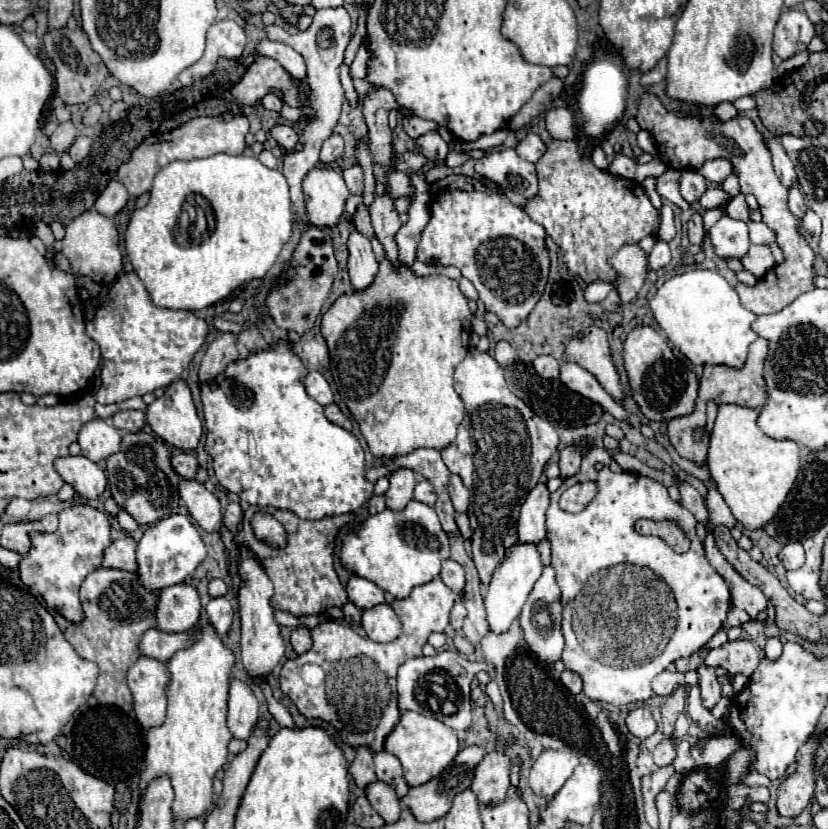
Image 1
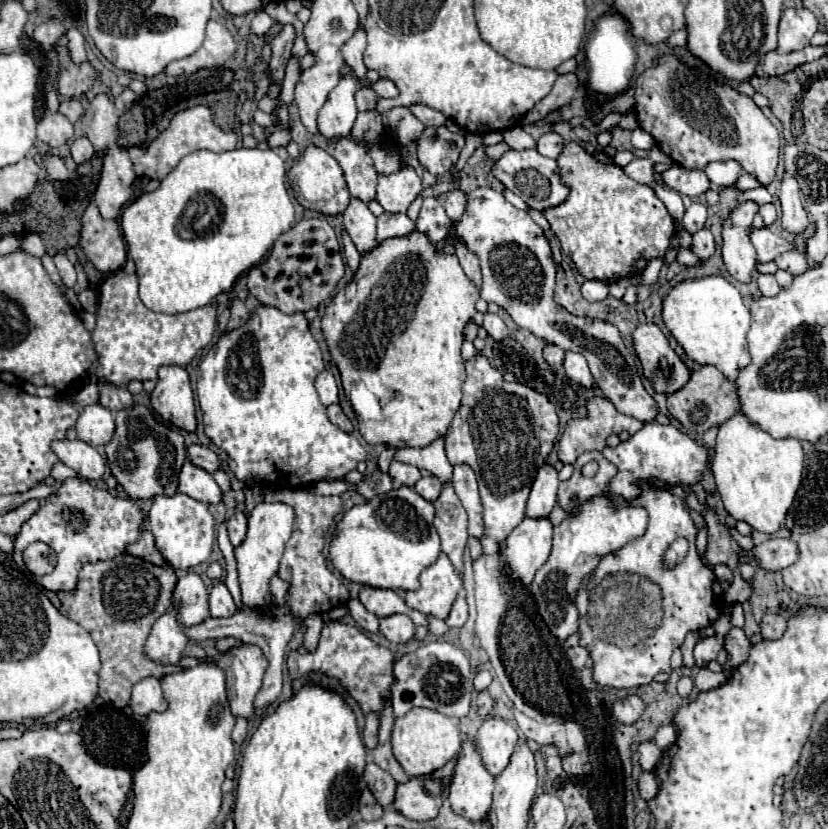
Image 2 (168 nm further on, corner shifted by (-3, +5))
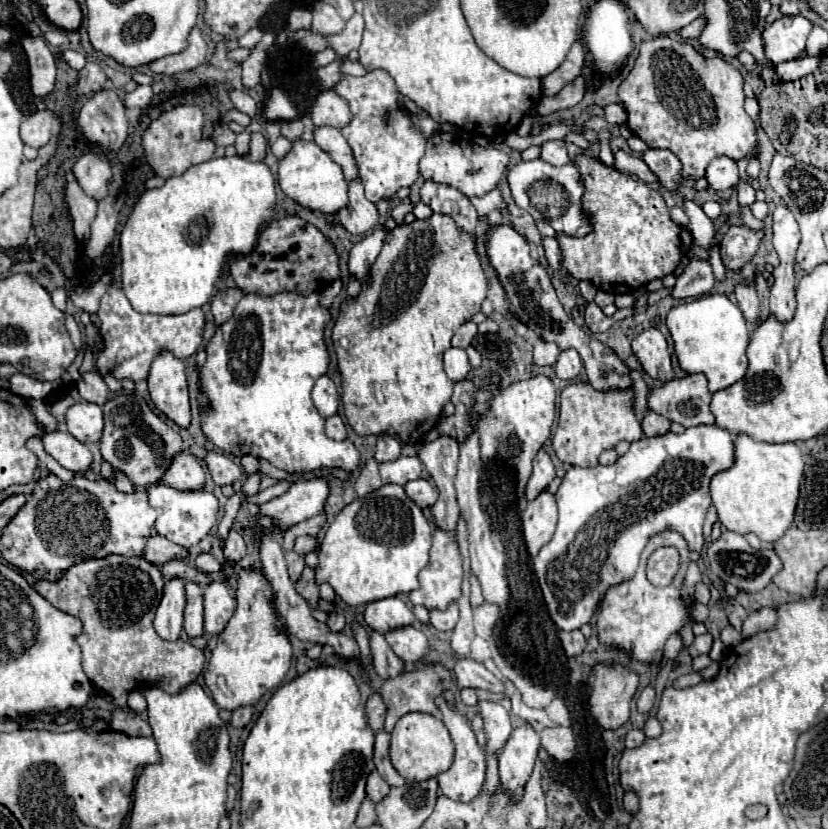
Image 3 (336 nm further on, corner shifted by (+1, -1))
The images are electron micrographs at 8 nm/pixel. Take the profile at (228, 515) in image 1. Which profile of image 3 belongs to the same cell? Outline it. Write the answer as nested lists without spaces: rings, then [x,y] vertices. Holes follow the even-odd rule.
[[[230,530],[230,536],[228,536],[226,546],[224,546],[226,560],[236,564],[240,558],[244,558],[244,554],[246,554],[246,542],[244,542],[242,534],[238,530]]]

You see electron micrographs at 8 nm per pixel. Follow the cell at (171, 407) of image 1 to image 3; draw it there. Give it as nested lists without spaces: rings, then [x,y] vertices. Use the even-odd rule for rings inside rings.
[[[162,352],[150,368],[148,390],[154,406],[180,428],[190,426],[190,402],[184,362],[170,352]]]

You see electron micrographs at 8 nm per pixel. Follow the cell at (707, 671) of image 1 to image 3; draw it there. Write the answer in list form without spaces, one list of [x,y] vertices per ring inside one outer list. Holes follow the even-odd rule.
[[[702,634],[702,636],[694,638],[694,642],[690,644],[688,652],[690,652],[692,658],[696,658],[696,656],[702,656],[702,654],[708,654],[710,648],[712,648],[712,636],[710,634]]]

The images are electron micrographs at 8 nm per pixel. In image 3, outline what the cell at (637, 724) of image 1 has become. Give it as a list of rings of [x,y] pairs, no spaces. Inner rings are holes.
[[[598,664],[590,676],[590,686],[592,686],[590,712],[596,718],[596,722],[606,730],[616,730],[622,724],[626,724],[630,718],[630,702],[638,688],[638,676],[630,670],[624,670],[622,666],[608,668],[604,664]]]

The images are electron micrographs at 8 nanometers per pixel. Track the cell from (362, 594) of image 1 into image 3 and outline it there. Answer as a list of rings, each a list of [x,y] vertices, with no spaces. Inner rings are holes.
[[[392,596],[392,598],[382,598],[382,600],[374,600],[366,604],[364,620],[372,630],[386,634],[388,630],[410,626],[416,618],[412,610],[400,598]]]

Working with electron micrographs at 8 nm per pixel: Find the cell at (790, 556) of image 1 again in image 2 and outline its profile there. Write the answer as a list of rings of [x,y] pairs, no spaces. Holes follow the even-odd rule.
[[[770,538],[752,550],[740,550],[738,552],[738,564],[746,562],[758,562],[762,570],[774,572],[774,570],[784,570],[790,564],[794,564],[798,558],[798,546],[790,538]]]

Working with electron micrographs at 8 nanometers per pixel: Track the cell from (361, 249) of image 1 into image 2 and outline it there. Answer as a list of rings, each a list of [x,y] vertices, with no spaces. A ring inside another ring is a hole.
[[[350,200],[344,212],[344,228],[362,254],[370,252],[376,246],[376,216],[362,200]]]

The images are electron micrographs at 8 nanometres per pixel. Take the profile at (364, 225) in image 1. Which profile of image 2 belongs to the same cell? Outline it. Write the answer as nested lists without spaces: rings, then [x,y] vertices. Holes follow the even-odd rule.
[[[338,138],[334,146],[334,158],[344,170],[350,194],[354,198],[360,198],[362,202],[374,200],[378,174],[364,146],[354,142],[352,138]]]

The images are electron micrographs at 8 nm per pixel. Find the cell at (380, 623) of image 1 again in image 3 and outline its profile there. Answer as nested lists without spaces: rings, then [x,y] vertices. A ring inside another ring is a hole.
[[[402,626],[402,628],[390,630],[384,636],[386,636],[386,642],[390,644],[390,648],[394,650],[394,654],[404,662],[418,662],[426,654],[428,640],[420,630],[416,630],[412,626]]]

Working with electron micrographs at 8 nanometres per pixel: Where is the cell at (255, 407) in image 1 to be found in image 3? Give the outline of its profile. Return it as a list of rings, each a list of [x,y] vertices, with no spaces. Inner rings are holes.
[[[316,292],[310,294],[308,298],[306,296],[298,296],[298,294],[276,294],[274,298],[260,298],[256,294],[246,294],[238,302],[238,306],[236,306],[234,316],[230,318],[230,322],[226,322],[226,324],[222,324],[222,326],[216,328],[214,336],[210,338],[210,342],[206,346],[208,358],[202,364],[202,368],[200,368],[200,392],[204,392],[204,396],[208,400],[208,408],[204,408],[202,414],[200,414],[200,424],[202,424],[204,436],[216,448],[220,448],[222,452],[232,454],[236,458],[242,458],[242,456],[250,454],[254,458],[268,460],[272,466],[276,466],[280,470],[296,470],[300,474],[308,472],[310,468],[358,468],[360,466],[360,452],[356,450],[356,446],[350,440],[336,442],[336,440],[330,440],[324,434],[324,418],[318,414],[318,410],[314,410],[314,404],[312,404],[312,398],[310,398],[314,382],[322,374],[326,374],[326,368],[328,368],[328,350],[324,346],[324,326],[330,320],[330,312],[326,308],[318,306],[318,298],[320,298],[320,294],[316,294]]]

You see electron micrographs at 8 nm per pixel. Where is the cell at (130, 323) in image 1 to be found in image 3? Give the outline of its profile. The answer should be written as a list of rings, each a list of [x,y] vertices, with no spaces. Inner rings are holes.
[[[112,282],[108,284],[106,294],[100,300],[98,308],[100,326],[94,326],[92,322],[84,328],[88,346],[96,354],[96,368],[100,376],[112,374],[118,380],[130,378],[134,382],[146,380],[150,372],[150,364],[154,358],[162,352],[172,352],[176,358],[184,360],[192,354],[196,354],[198,346],[202,344],[202,332],[204,332],[204,312],[200,308],[194,308],[180,316],[156,316],[156,314],[138,314],[122,288],[116,288]],[[98,342],[104,346],[98,348]]]

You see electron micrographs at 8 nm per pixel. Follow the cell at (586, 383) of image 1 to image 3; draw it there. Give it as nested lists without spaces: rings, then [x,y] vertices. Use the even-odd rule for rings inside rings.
[[[564,350],[556,362],[556,376],[560,380],[574,380],[582,370],[582,360],[576,350]]]

